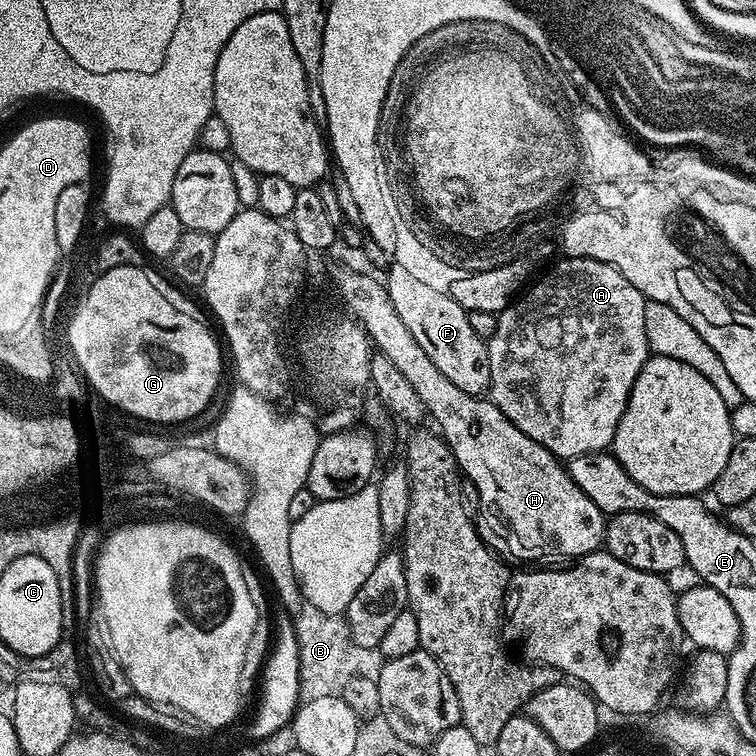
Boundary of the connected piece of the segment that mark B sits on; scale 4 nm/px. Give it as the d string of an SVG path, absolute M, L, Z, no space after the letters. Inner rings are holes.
M307 602L294 616L298 644L298 678L300 679L300 699L314 702L314 698L338 696L350 682L350 678L367 673L372 664L373 649L356 645L352 632L343 615L331 616L318 606Z

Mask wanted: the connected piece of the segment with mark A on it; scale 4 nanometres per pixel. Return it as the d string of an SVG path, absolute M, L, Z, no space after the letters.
M586 257L562 260L561 264L554 265L536 285L532 284L523 294L517 295L508 307L497 315L496 329L486 343L490 358L490 399L492 403L498 406L498 410L502 410L502 414L506 414L506 418L510 418L510 422L514 422L518 430L522 430L522 434L534 438L534 442L546 446L546 450L550 450L555 456L570 461L576 456L588 456L591 452L611 449L612 439L618 430L618 422L622 422L622 414L628 405L630 390L642 366L648 361L650 353L646 342L645 296L634 285L631 285L618 269L606 262Z

